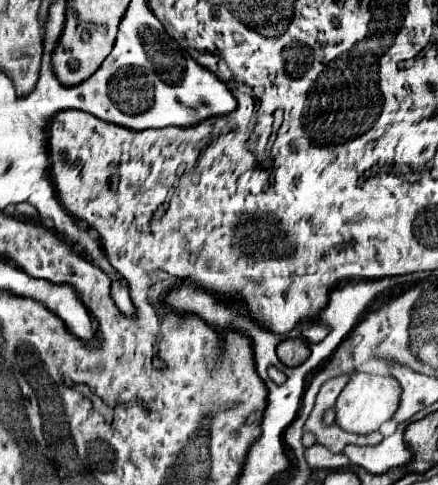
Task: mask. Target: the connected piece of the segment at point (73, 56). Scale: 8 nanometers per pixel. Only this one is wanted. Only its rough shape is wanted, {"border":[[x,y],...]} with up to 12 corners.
{"border":[[61,38],[51,54],[53,74],[65,86],[89,78],[113,48],[91,38]]}

